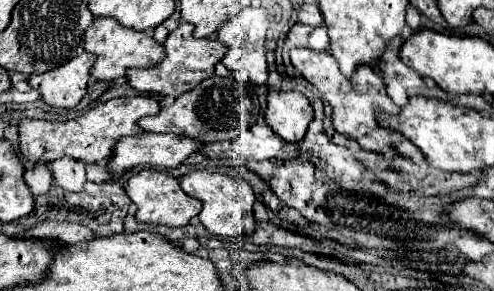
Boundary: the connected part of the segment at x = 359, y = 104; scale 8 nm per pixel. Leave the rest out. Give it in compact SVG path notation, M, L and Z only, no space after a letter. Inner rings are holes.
M307 48L291 50L291 64L307 82L311 82L317 90L323 92L323 98L333 108L333 126L339 134L351 136L353 140L359 142L359 146L363 150L375 152L375 154L381 154L385 148L395 148L395 144L401 142L401 138L403 138L401 134L381 128L375 118L375 108L379 108L385 114L399 114L401 108L395 106L393 100L387 96L385 84L381 82L381 78L375 74L373 68L361 66L355 72L355 78L343 78L343 74L339 74L339 66L337 66L335 58L331 58L331 54L319 54L319 52L313 52Z

